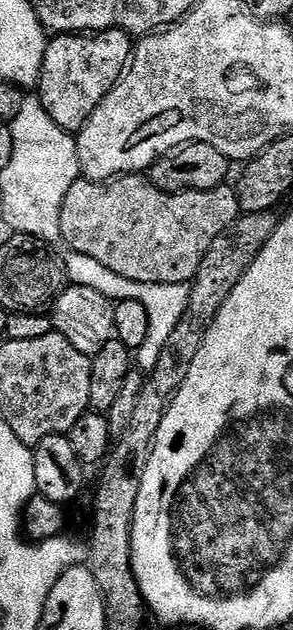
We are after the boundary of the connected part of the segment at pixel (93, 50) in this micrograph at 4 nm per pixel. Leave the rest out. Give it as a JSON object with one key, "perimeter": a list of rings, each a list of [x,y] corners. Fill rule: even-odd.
{"perimeter":[[[102,29],[95,33],[62,33],[53,36],[46,47],[38,82],[38,98],[50,118],[60,128],[78,131],[90,119],[90,115],[106,99],[106,95],[124,76],[134,52],[134,41],[123,29]]]}

